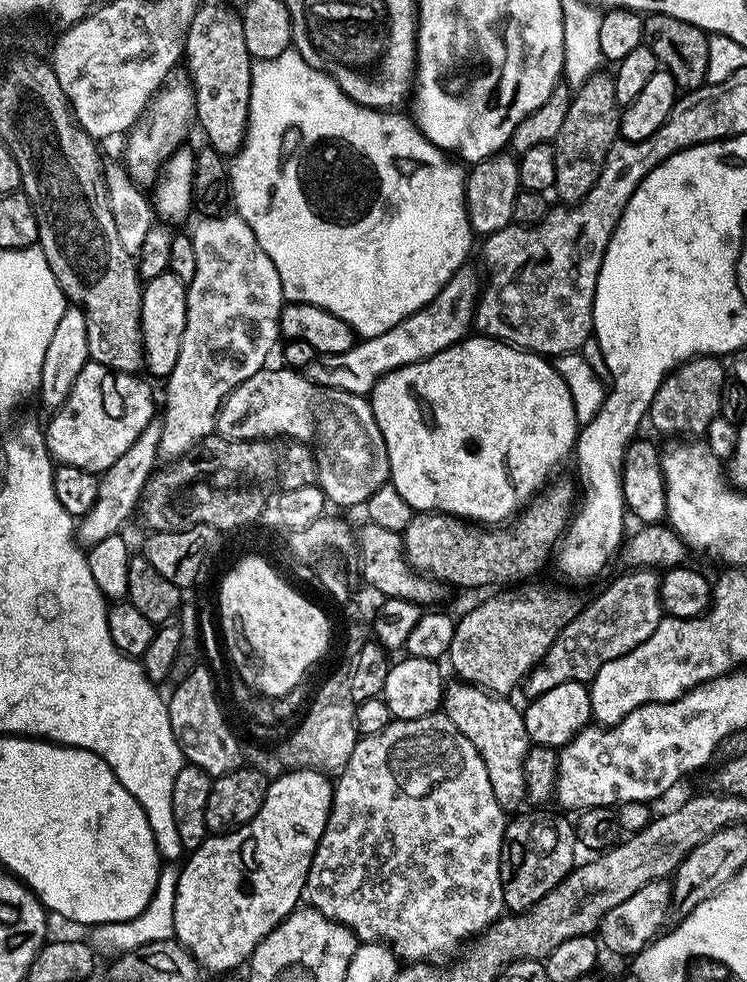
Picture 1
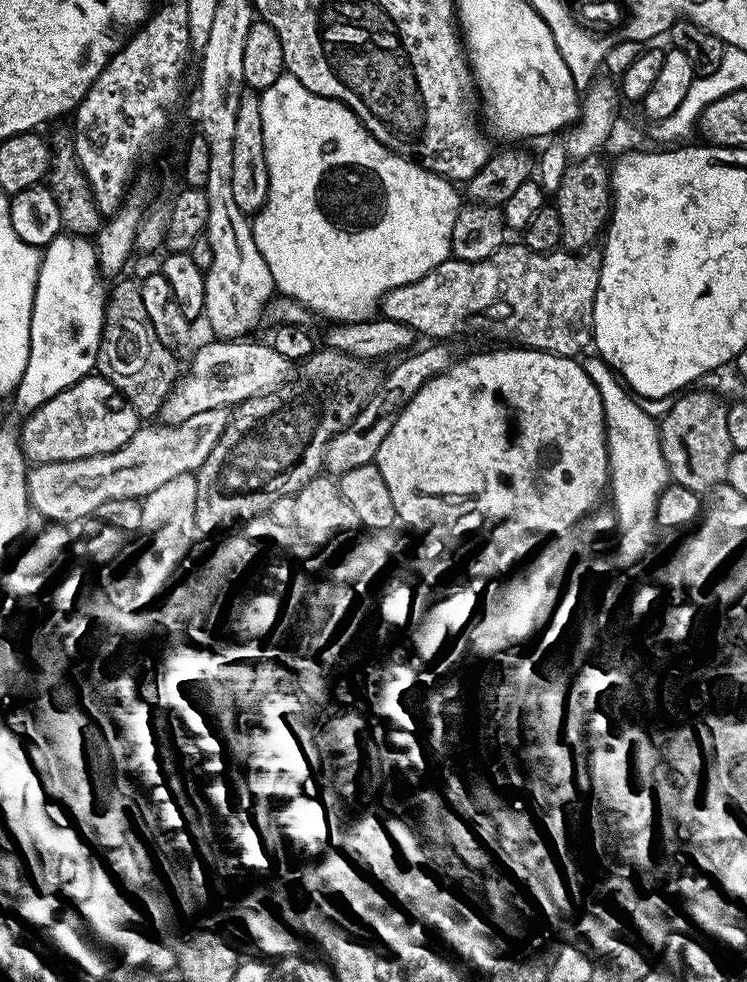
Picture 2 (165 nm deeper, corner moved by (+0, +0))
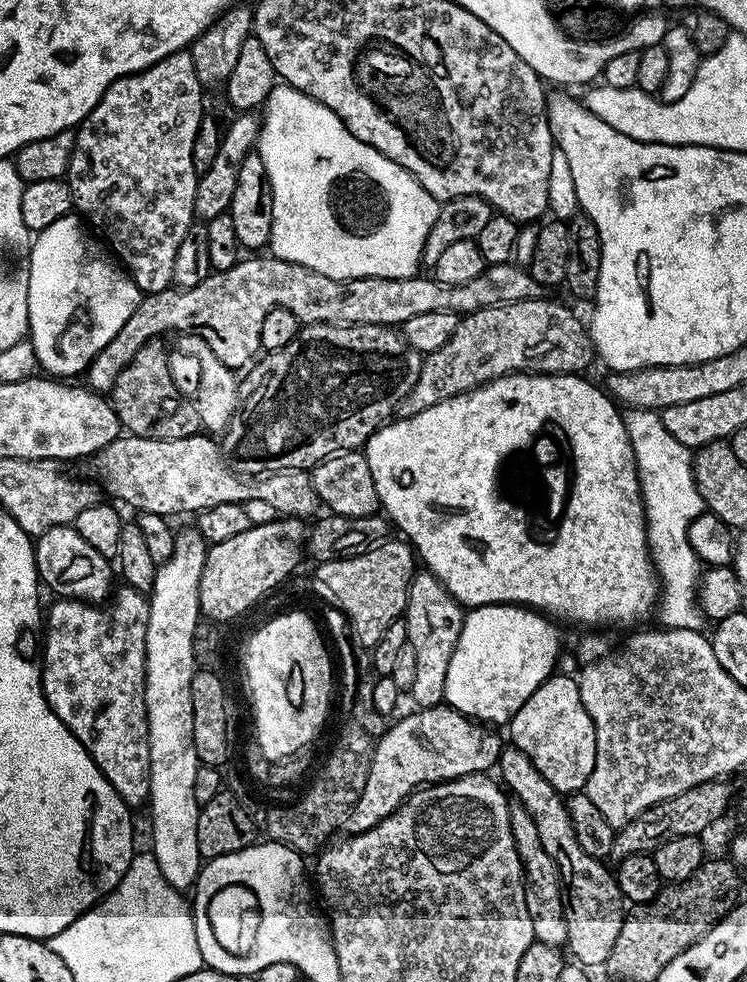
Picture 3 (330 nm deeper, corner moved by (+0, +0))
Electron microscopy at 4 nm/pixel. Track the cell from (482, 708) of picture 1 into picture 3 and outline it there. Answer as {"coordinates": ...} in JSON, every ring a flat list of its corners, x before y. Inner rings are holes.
{"coordinates":[[518,802,508,810,510,830,514,834,516,849,520,855,520,865,524,867,524,893,526,894,526,910,530,910,530,922,534,925,536,940,546,946,560,948,567,945,566,918,560,893,560,875,556,863,542,850,542,838,538,838,538,826,534,826,534,818,530,818,527,810]]}

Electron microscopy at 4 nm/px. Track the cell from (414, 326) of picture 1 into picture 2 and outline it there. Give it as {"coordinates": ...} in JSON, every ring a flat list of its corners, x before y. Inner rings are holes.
{"coordinates":[[212,338,209,344,202,345,160,407,159,423,174,425,186,422,186,418,194,414,202,414,202,410,231,409,244,400,261,396,280,384,287,384,294,372,293,361,282,358,271,343,259,344,252,339]]}

